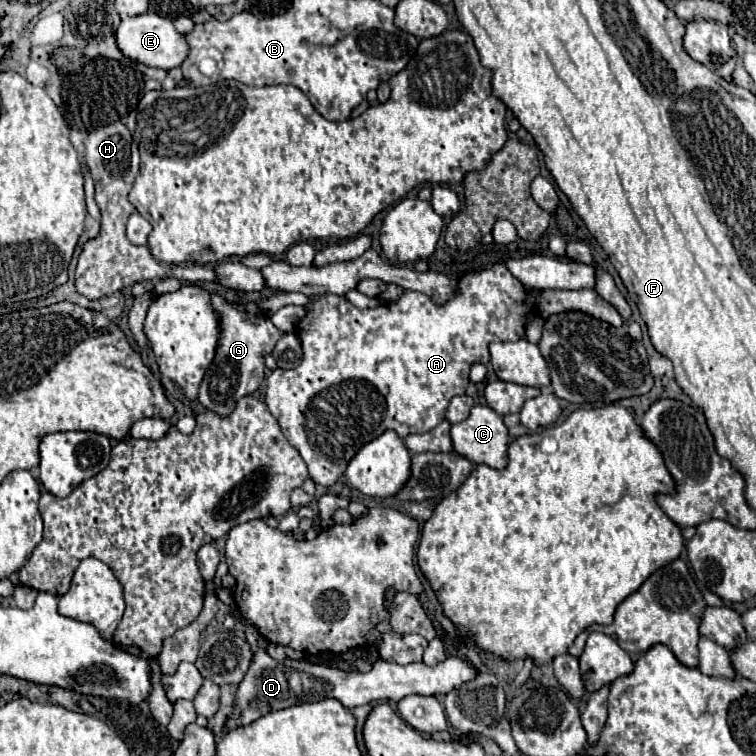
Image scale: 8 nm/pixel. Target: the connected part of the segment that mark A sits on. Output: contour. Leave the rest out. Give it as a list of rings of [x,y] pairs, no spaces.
[[[494,265],[494,267],[488,267],[488,269],[480,269],[480,271],[472,271],[468,275],[464,275],[460,281],[458,281],[458,289],[456,289],[456,295],[450,297],[444,305],[436,305],[432,303],[432,299],[424,293],[418,293],[418,291],[404,291],[404,295],[394,301],[394,303],[386,303],[386,305],[378,305],[374,309],[358,309],[356,305],[352,305],[348,299],[340,297],[340,295],[334,295],[334,293],[326,293],[322,297],[318,297],[316,301],[312,301],[306,309],[306,315],[304,319],[298,323],[296,327],[296,333],[300,337],[300,343],[302,343],[302,351],[304,351],[304,359],[302,363],[296,367],[296,369],[276,369],[268,375],[266,379],[266,395],[264,395],[264,401],[266,405],[270,407],[270,413],[278,419],[280,423],[280,429],[284,433],[284,437],[288,439],[288,443],[300,453],[300,457],[306,461],[308,465],[308,471],[310,471],[310,477],[314,483],[322,485],[322,487],[330,487],[334,485],[344,469],[346,469],[346,463],[356,455],[356,451],[366,445],[368,441],[372,441],[374,437],[382,435],[384,431],[392,429],[396,431],[402,439],[408,435],[408,433],[426,433],[430,429],[434,429],[438,423],[444,421],[444,413],[446,413],[446,407],[450,403],[452,397],[456,395],[462,395],[470,383],[468,379],[468,373],[470,373],[470,367],[472,363],[486,363],[488,361],[488,345],[492,341],[518,341],[518,339],[524,339],[524,333],[526,333],[526,319],[530,315],[536,313],[536,305],[538,305],[538,295],[540,291],[536,289],[528,289],[524,287],[508,269],[506,265]]]

